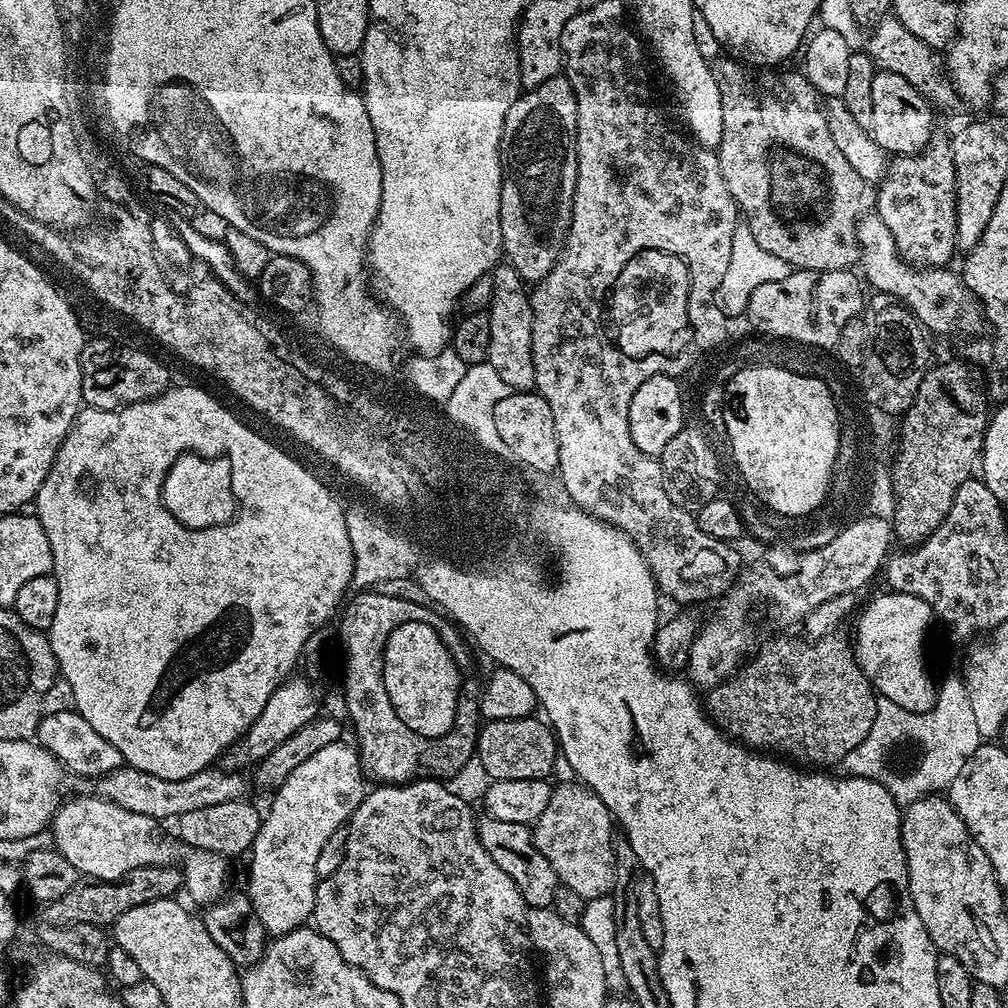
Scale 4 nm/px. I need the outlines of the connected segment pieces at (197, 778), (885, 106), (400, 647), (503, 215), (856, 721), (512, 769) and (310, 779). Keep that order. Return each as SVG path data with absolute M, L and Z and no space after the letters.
M121 766L110 774L99 777L95 781L95 795L122 806L122 810L130 810L134 814L146 814L157 822L165 822L178 818L190 810L202 810L205 806L218 806L221 802L238 802L249 794L248 780L240 770L229 770L223 766L203 768L198 774L190 774L190 778L171 780L157 778L154 774L146 774L144 770Z
M877 71L872 89L872 117L868 131L874 142L886 154L897 156L914 156L924 151L933 143L932 113L934 108L928 99L899 74Z
M406 624L398 626L396 630L390 634L390 638L384 644L384 680L388 700L394 706L394 710L398 714L398 718L402 718L406 726L412 727L418 734L422 736L442 736L452 729L453 711L454 706L459 700L459 690L462 681L462 675L458 666L453 663L449 650L444 648L440 640L436 639L436 634L433 627L422 624Z
M561 74L550 78L550 82L542 82L542 86L529 88L510 106L510 114L504 116L504 129L500 139L500 225L502 226L502 252L507 263L516 267L518 274L525 282L539 282L550 274L550 270L558 262L560 252L564 248L564 239L572 217L572 203L576 189L576 95L570 86L568 77Z
M840 634L824 636L820 640L809 642L807 639L799 638L795 640L792 636L776 636L773 640L768 640L755 649L754 655L733 674L729 680L722 682L717 688L711 689L706 696L706 711L712 718L713 724L721 732L727 734L738 744L743 744L745 748L753 749L761 754L779 754L789 761L800 766L828 766L824 764L839 765L840 760L850 753L854 747L858 746L870 733L870 728L874 723L876 712L877 693L872 687L872 683L866 678L866 674L860 668L860 663L856 660L856 654L851 643L848 644L840 637Z
M535 715L490 720L481 727L475 759L480 759L489 781L548 780L558 764L558 741L549 725Z
M338 739L330 746L322 746L314 758L306 758L306 762L302 762L302 766L294 769L290 778L286 778L286 782L275 789L273 796L276 797L261 819L260 829L250 849L252 861L248 864L246 895L252 903L252 911L260 919L260 924L269 937L284 936L295 928L305 927L311 921L318 883L318 853L322 851L322 846L326 846L326 838L341 831L352 819L354 810L364 801L366 776L360 766L360 753L353 745L351 748L344 743L343 739Z

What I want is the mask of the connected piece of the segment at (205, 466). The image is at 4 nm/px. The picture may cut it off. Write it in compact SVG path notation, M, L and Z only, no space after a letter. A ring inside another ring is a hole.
M185 452L179 456L164 479L162 503L187 528L213 528L228 523L237 510L236 489L228 457L198 452Z

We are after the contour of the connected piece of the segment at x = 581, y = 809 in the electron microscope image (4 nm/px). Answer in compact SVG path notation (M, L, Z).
M579 782L571 783L553 787L549 805L531 825L531 830L534 846L554 866L557 881L587 902L609 895L616 883L616 852L612 849L614 817L598 794Z

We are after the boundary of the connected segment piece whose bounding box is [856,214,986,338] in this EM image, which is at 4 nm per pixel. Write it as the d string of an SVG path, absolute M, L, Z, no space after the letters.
M875 214L861 216L856 233L860 247L859 263L864 264L862 276L869 289L877 293L885 292L899 300L933 337L952 336L955 332L962 332L966 334L965 337L972 338L985 331L986 321L980 301L964 284L963 279L951 272L951 267L930 268L905 262L894 242L894 234L890 234L890 229L882 222L882 218Z

